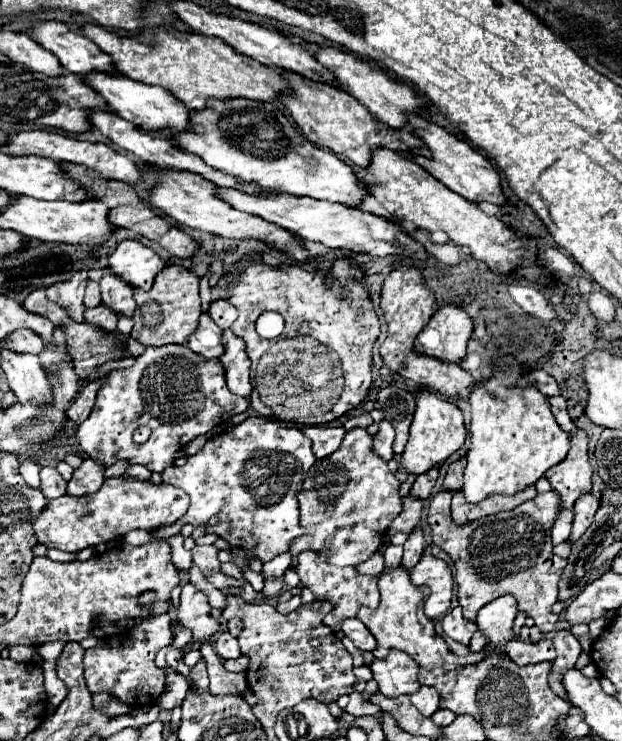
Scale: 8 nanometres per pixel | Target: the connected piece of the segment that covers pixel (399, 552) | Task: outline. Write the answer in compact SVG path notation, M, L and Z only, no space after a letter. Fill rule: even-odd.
M387 546L387 550L385 550L385 570L395 570L397 568L397 564L401 564L401 556L403 556L403 548L401 546Z

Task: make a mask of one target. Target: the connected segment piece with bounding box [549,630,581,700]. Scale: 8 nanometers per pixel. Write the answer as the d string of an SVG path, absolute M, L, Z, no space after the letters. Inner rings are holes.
M569 630L555 632L553 644L555 644L557 658L553 660L553 666L551 666L551 672L549 672L549 686L557 696L569 700L567 690L563 686L563 674L575 666L579 654L581 654L581 644Z

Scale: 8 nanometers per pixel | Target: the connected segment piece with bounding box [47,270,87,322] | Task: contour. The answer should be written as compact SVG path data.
M75 272L71 276L71 282L59 282L55 286L47 288L47 298L51 302L57 302L69 318L75 322L83 322L83 296L85 296L85 286L87 286L87 272Z

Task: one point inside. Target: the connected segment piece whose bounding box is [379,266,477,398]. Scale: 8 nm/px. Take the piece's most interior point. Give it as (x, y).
(407, 307)

